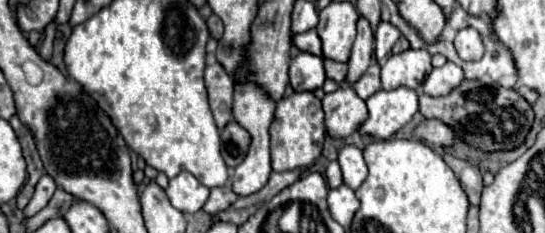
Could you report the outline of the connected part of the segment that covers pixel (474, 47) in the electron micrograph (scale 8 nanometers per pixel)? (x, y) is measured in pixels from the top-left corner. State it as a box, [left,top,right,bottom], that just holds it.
[455,27,483,61]

